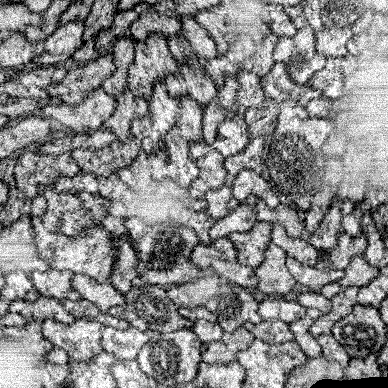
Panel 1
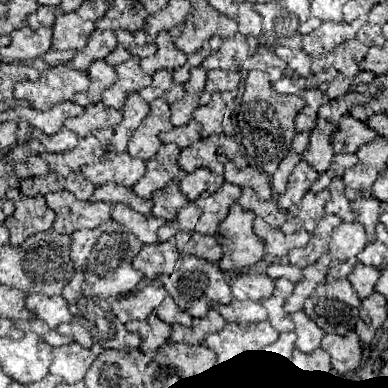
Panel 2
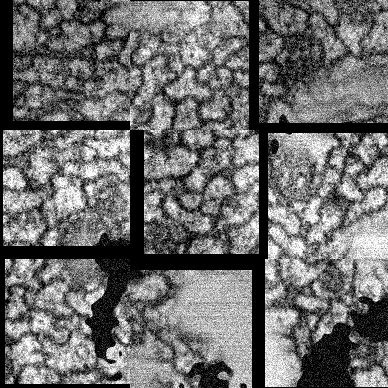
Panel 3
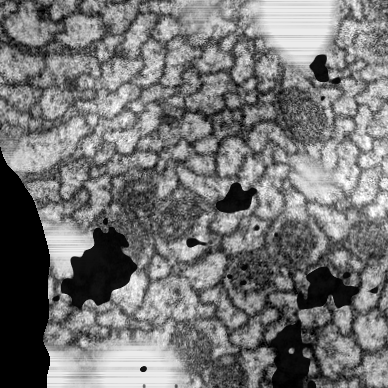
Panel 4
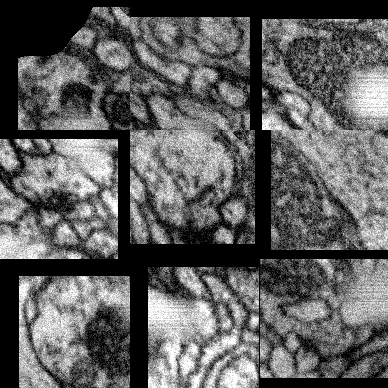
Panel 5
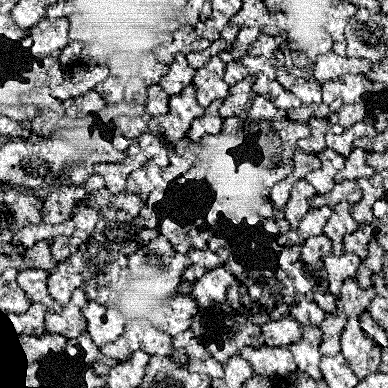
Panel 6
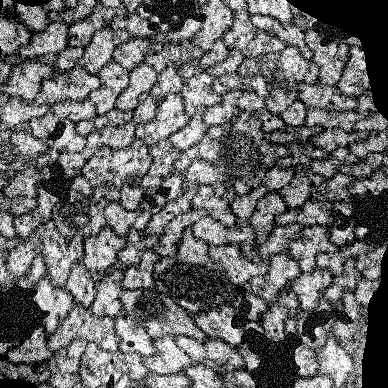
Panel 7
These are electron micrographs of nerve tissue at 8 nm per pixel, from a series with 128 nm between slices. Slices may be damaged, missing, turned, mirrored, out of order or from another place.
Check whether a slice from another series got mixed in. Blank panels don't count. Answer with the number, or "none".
5

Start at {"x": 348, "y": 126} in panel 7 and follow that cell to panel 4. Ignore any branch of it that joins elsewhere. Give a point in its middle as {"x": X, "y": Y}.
{"x": 377, "y": 48}

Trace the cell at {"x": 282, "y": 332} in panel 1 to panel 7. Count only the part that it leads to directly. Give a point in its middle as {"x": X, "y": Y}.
{"x": 221, "y": 356}

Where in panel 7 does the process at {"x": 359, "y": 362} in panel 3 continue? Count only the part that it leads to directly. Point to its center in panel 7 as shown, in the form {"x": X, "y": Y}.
{"x": 304, "y": 360}

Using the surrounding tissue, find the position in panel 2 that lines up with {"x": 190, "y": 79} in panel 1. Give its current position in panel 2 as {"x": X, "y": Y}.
{"x": 165, "y": 84}

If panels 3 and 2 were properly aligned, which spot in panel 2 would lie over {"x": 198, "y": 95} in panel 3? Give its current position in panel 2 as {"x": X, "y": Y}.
{"x": 169, "y": 97}

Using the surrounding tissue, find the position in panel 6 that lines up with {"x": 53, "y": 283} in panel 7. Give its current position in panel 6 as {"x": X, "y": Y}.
{"x": 104, "y": 308}

